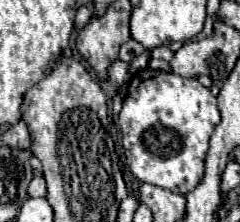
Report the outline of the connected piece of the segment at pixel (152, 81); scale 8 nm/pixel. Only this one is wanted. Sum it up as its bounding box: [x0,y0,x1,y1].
[119,67,219,195]

